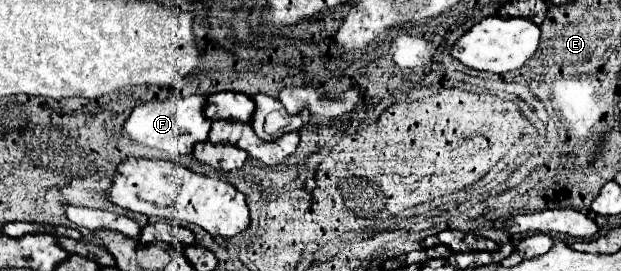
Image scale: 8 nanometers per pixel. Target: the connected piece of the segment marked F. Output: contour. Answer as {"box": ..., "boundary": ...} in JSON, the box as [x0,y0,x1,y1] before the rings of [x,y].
{"box":[124,94,212,156],"boundary":[[[198,94],[188,98],[170,98],[162,102],[160,100],[144,102],[132,110],[128,120],[124,122],[124,130],[132,140],[144,146],[186,156],[186,154],[192,154],[194,144],[208,140],[212,122],[204,118],[204,104],[206,104],[206,98]]]}

